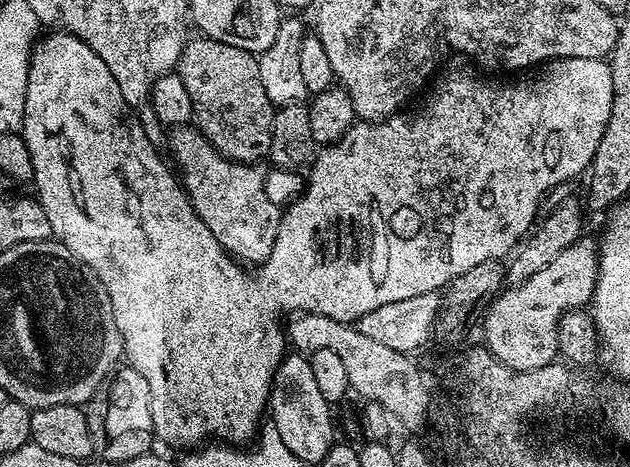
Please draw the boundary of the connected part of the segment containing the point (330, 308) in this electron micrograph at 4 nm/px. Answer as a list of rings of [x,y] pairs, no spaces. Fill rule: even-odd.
[[[55,30],[53,33],[43,34],[35,42],[30,53],[28,93],[24,99],[24,121],[20,132],[32,157],[32,187],[38,190],[36,198],[48,217],[51,236],[63,243],[84,265],[88,265],[88,269],[92,269],[92,273],[96,273],[96,277],[104,285],[112,301],[116,329],[120,329],[122,334],[125,358],[129,366],[144,373],[148,381],[148,389],[152,393],[152,425],[155,436],[161,442],[163,439],[170,447],[194,449],[203,440],[246,445],[257,436],[260,424],[268,411],[274,374],[288,351],[286,333],[280,326],[283,322],[282,315],[305,313],[332,317],[332,321],[354,325],[360,317],[364,317],[364,313],[372,313],[372,309],[380,309],[380,305],[389,305],[391,301],[405,301],[407,297],[420,297],[420,293],[429,291],[441,292],[446,284],[460,277],[460,273],[468,273],[468,269],[475,265],[489,259],[505,260],[518,244],[531,234],[540,215],[538,206],[541,205],[542,198],[553,187],[576,178],[578,174],[581,176],[589,168],[596,153],[596,145],[600,145],[600,137],[604,137],[604,129],[608,125],[614,100],[612,69],[609,62],[592,57],[550,59],[517,77],[491,77],[465,57],[450,57],[433,76],[429,91],[430,96],[427,97],[422,111],[407,110],[381,121],[355,122],[354,126],[348,129],[348,133],[344,133],[344,137],[323,146],[317,152],[302,194],[282,211],[282,220],[276,233],[276,245],[272,245],[272,253],[264,263],[257,264],[251,270],[254,272],[249,275],[246,272],[249,270],[235,262],[230,252],[220,245],[220,241],[212,237],[212,229],[208,229],[208,225],[200,221],[179,176],[167,160],[166,164],[158,156],[159,148],[156,144],[148,141],[140,121],[134,115],[134,110],[128,105],[128,101],[124,101],[124,93],[120,93],[120,85],[116,85],[116,77],[112,77],[108,65],[104,65],[104,61],[100,61],[100,57],[96,57],[96,53],[92,53],[92,49],[84,45],[80,37],[67,35],[65,31]]]

